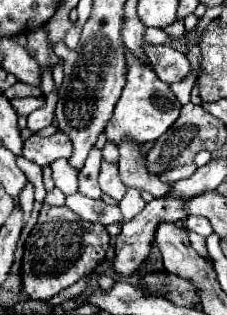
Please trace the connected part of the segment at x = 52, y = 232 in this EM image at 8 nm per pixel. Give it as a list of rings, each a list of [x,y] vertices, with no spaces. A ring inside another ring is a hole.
[[[42,205],[38,223],[24,245],[20,267],[22,293],[28,299],[52,299],[64,287],[90,275],[104,261],[108,247],[110,235],[100,223],[88,223],[74,215],[68,207]]]

